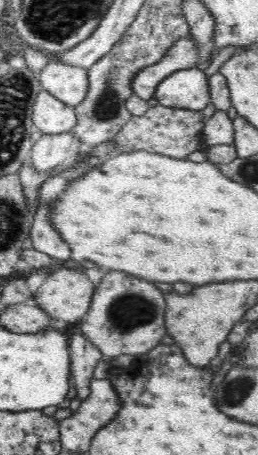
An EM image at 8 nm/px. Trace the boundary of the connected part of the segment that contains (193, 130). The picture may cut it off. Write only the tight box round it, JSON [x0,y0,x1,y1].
[114,104,203,159]

